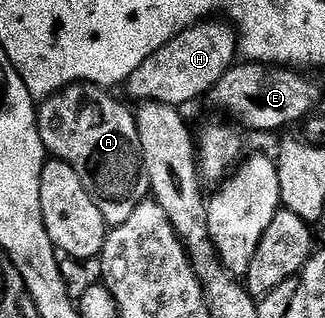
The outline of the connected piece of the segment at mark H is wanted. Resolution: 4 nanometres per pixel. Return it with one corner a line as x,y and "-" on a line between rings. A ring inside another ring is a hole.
206,19
192,25
190,29
184,29
175,39
171,39
155,55
151,55
129,77
127,88
137,103
158,101
174,107
186,107
192,101
197,101
201,96
212,94
213,89
223,79
225,72
232,67
239,57
239,38
236,28
232,24
221,19

